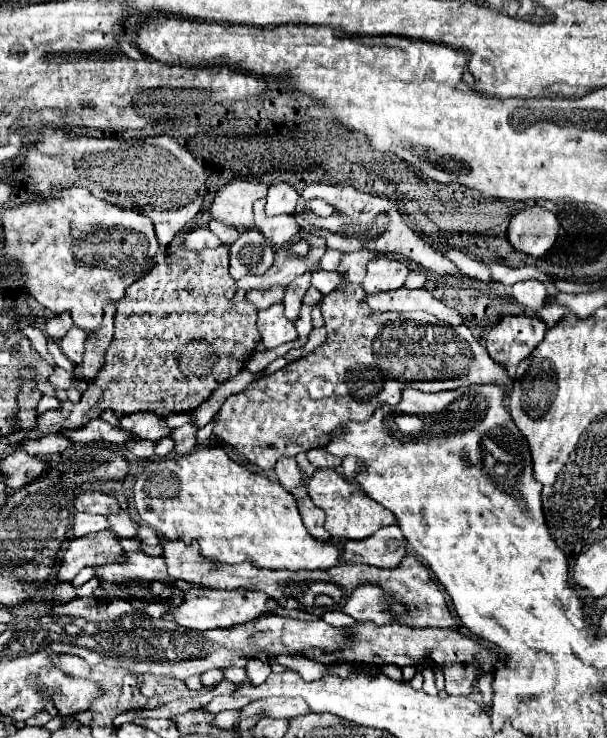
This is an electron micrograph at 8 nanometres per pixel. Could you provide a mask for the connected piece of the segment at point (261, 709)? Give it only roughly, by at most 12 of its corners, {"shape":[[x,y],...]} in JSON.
{"shape":[[285,697],[259,699],[241,717],[307,715],[309,705]]}

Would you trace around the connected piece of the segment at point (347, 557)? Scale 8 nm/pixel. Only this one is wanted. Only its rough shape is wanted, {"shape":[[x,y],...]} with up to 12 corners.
{"shape":[[389,527],[365,541],[341,545],[341,563],[393,569],[405,541],[389,539]]}

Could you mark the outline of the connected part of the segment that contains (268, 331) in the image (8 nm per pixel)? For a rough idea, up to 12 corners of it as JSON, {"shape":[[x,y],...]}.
{"shape":[[283,303],[259,311],[257,329],[267,349],[297,339]]}

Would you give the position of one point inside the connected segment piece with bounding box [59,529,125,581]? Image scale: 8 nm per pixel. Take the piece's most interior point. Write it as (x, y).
(101, 548)

